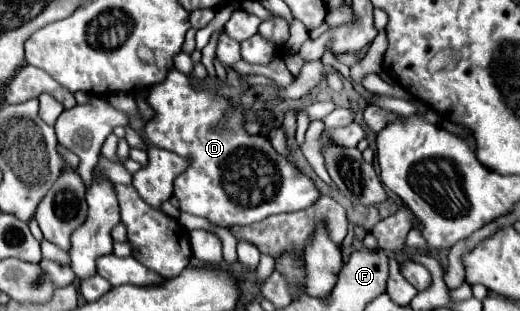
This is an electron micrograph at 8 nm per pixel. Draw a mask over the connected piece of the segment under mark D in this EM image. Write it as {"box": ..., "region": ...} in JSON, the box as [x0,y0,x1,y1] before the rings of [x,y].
{"box":[143,68,321,228],"region":[[[171,68],[163,82],[151,86],[147,102],[157,112],[157,116],[145,124],[143,138],[147,138],[151,146],[191,158],[191,166],[175,180],[173,190],[173,194],[181,202],[183,212],[193,216],[205,216],[213,224],[223,228],[233,224],[245,226],[265,220],[271,214],[303,210],[321,196],[317,184],[305,172],[301,172],[301,168],[297,168],[285,156],[281,156],[265,136],[249,136],[243,130],[243,114],[233,110],[229,106],[229,100],[209,90],[193,86],[189,78],[177,68]]]}

